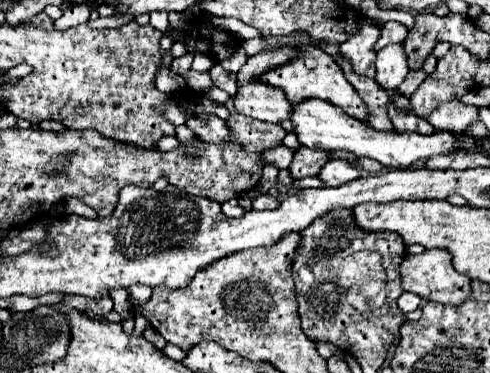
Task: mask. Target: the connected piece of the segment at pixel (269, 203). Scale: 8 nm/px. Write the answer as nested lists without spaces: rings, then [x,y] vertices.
[[[262,194],[252,202],[252,209],[257,211],[273,210],[279,206],[277,198],[271,198],[269,194]]]

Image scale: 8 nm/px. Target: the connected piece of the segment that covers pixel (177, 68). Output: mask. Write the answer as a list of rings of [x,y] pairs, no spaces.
[[[186,53],[185,55],[179,58],[174,58],[171,64],[171,70],[182,76],[191,68],[193,58],[194,56],[190,53]]]

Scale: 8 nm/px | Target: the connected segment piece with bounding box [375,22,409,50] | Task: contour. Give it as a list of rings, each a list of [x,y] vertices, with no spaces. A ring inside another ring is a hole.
[[[385,22],[383,24],[383,32],[381,32],[381,38],[377,40],[377,46],[375,50],[381,50],[383,46],[387,44],[395,44],[395,42],[403,42],[407,38],[407,28],[401,24],[401,22]]]

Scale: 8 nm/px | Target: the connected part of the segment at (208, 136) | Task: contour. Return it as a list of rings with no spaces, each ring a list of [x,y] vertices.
[[[197,114],[191,116],[187,122],[185,122],[195,134],[199,134],[201,140],[209,142],[209,144],[227,144],[227,140],[223,140],[223,134],[229,134],[229,126],[225,126],[225,122],[217,116],[207,116],[207,114]]]

